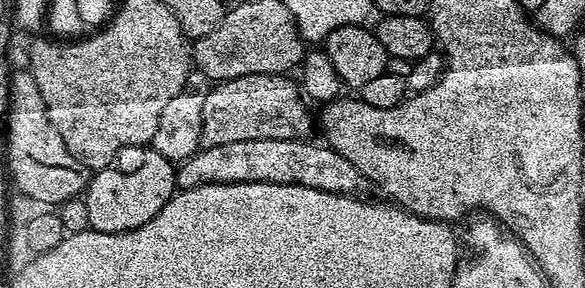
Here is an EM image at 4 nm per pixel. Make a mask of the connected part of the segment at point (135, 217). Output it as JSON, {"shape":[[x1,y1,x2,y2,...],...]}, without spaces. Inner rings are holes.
{"shape":[[149,153,149,158,141,166,133,170,116,170,109,168,97,170,89,177,88,189,84,191,82,200,86,204,88,225,98,232,130,232,134,228,142,228,146,220,154,220,158,212,162,212,178,187,176,184,177,167,161,154]]}

